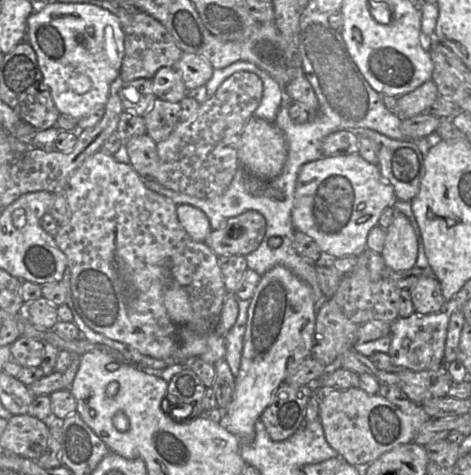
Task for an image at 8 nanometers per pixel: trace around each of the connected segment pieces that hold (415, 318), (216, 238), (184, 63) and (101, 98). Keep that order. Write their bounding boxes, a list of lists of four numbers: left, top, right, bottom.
[[388,310,450,371],[205,210,266,255],[172,53,215,91],[27,2,125,120]]

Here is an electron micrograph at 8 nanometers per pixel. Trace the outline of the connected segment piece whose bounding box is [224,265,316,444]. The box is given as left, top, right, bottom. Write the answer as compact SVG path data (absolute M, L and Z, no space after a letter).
M276 265L260 277L250 299L248 317L243 341L241 364L235 377L232 401L224 412L226 428L242 443L251 443L255 437L255 423L270 404L276 389L285 382L290 366L297 366L310 357L314 343L316 304L312 289L287 267Z

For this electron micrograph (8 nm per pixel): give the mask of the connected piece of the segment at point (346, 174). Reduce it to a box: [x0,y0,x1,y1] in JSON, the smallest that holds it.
[292,153,395,258]

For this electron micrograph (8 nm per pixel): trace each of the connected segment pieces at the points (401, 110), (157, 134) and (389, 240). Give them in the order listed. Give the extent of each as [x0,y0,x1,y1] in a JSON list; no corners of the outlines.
[[395,80,437,120],[143,98,181,143],[381,210,417,271]]

